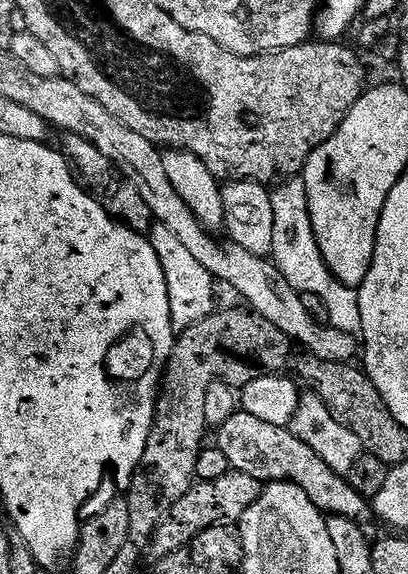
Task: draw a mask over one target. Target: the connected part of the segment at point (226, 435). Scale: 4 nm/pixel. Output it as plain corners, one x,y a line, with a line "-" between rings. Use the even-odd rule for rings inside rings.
239,411
231,415
227,423
216,426
215,433
216,448
227,455
230,470
251,475
262,483
290,481
326,515
346,517
358,523
374,520
370,498
359,495
359,491
355,491
342,474
331,471
331,467
327,467
327,463
323,463
323,459
319,459
303,439
293,434
292,428
275,427
275,423
263,423
263,419
255,419
255,415

